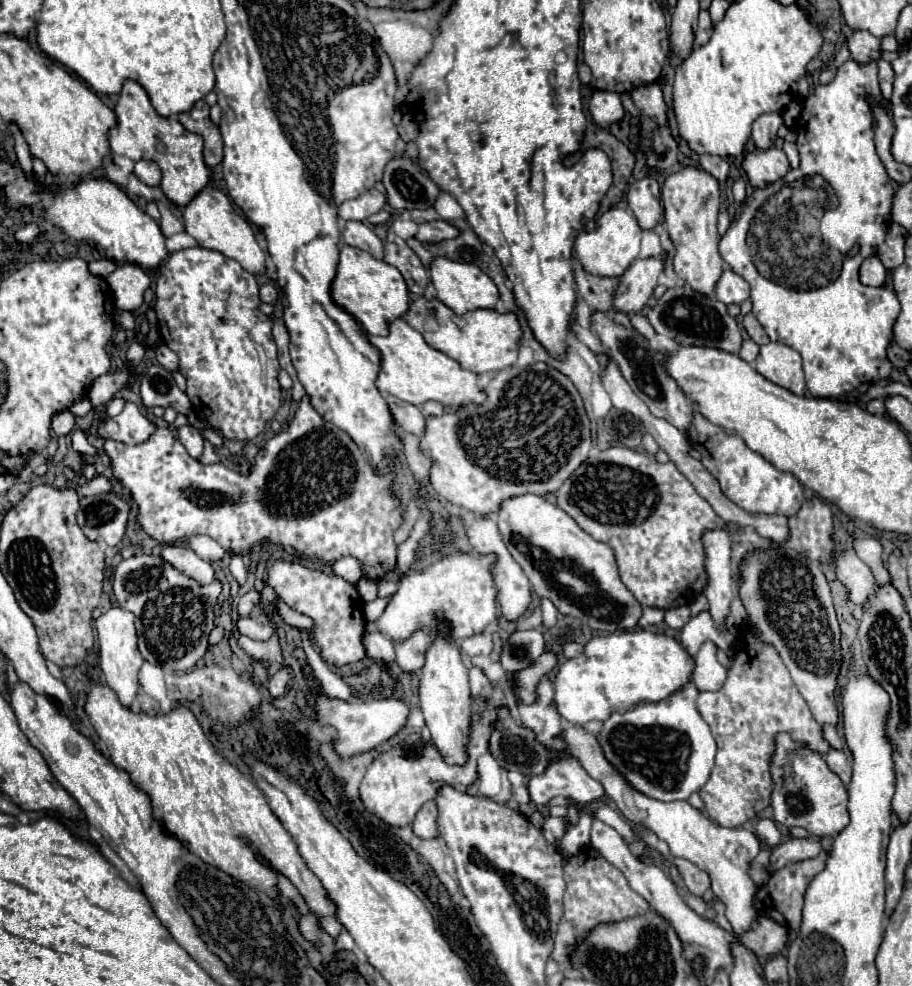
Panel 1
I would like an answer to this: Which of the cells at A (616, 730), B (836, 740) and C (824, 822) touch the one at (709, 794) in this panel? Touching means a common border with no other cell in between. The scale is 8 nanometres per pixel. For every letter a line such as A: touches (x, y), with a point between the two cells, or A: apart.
A: touches (713, 737)
B: touches (825, 738)
C: touches (773, 756)

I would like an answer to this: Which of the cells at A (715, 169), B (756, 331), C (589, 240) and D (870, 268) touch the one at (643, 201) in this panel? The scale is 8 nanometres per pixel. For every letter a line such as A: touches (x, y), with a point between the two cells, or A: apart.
A: apart
B: apart
C: touches (634, 216)
D: apart

